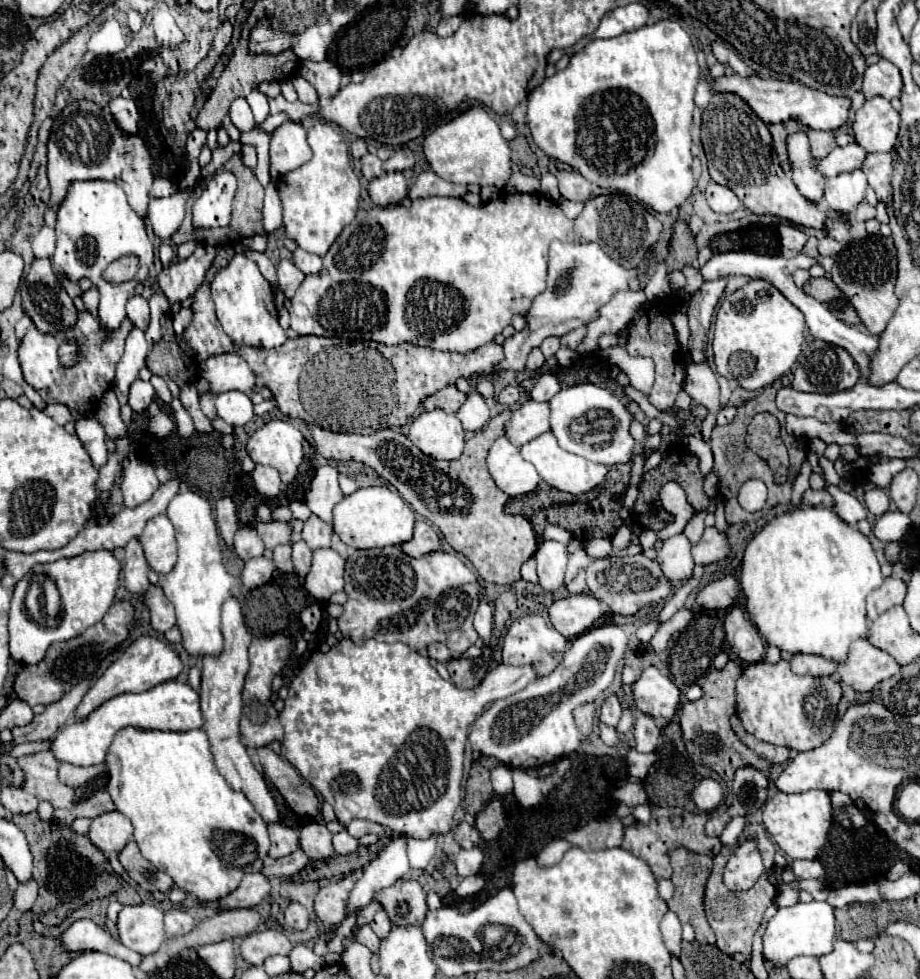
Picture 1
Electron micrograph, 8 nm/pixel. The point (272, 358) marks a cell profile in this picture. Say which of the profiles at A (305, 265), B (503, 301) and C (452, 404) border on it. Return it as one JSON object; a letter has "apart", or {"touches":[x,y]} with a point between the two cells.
{"A":"apart","B":{"touches":[396,345]},"C":{"touches":[438,390]}}

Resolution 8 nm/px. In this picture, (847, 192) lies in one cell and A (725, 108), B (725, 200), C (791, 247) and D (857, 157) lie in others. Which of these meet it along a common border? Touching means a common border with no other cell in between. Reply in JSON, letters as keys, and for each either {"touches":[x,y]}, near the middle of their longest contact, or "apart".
{"A":{"touches":[828,207]},"B":"apart","C":"apart","D":{"touches":[843,173]}}

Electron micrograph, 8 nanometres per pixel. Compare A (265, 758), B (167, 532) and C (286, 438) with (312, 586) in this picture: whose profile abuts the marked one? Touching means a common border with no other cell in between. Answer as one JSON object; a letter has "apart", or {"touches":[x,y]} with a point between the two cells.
{"A":"apart","B":"apart","C":"apart"}

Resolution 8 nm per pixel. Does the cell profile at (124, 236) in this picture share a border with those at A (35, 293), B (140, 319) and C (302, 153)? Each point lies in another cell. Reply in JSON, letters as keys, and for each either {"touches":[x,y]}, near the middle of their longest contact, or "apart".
{"A":{"touches":[54,272]},"B":{"touches":[126,304]},"C":"apart"}

